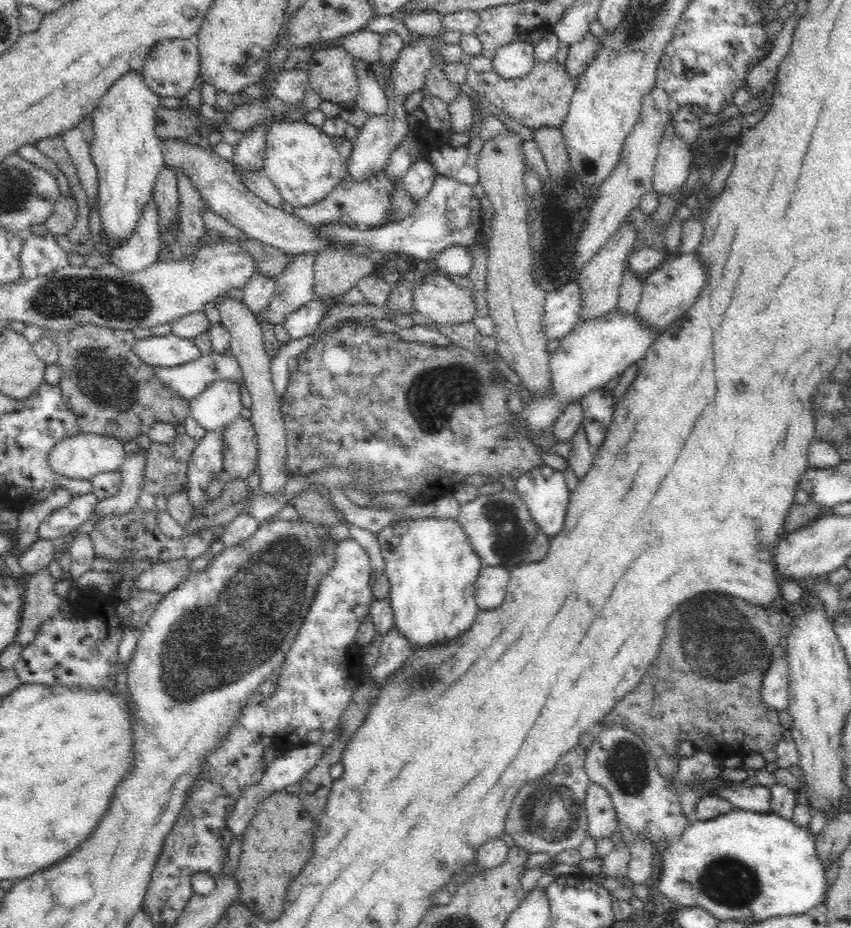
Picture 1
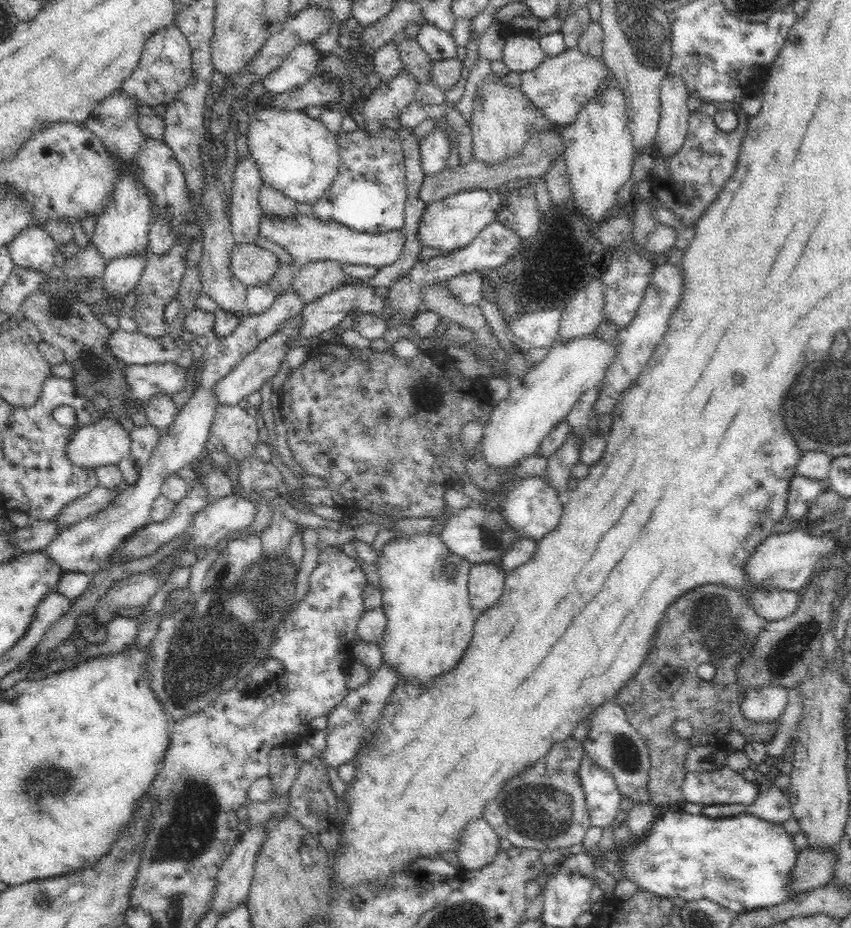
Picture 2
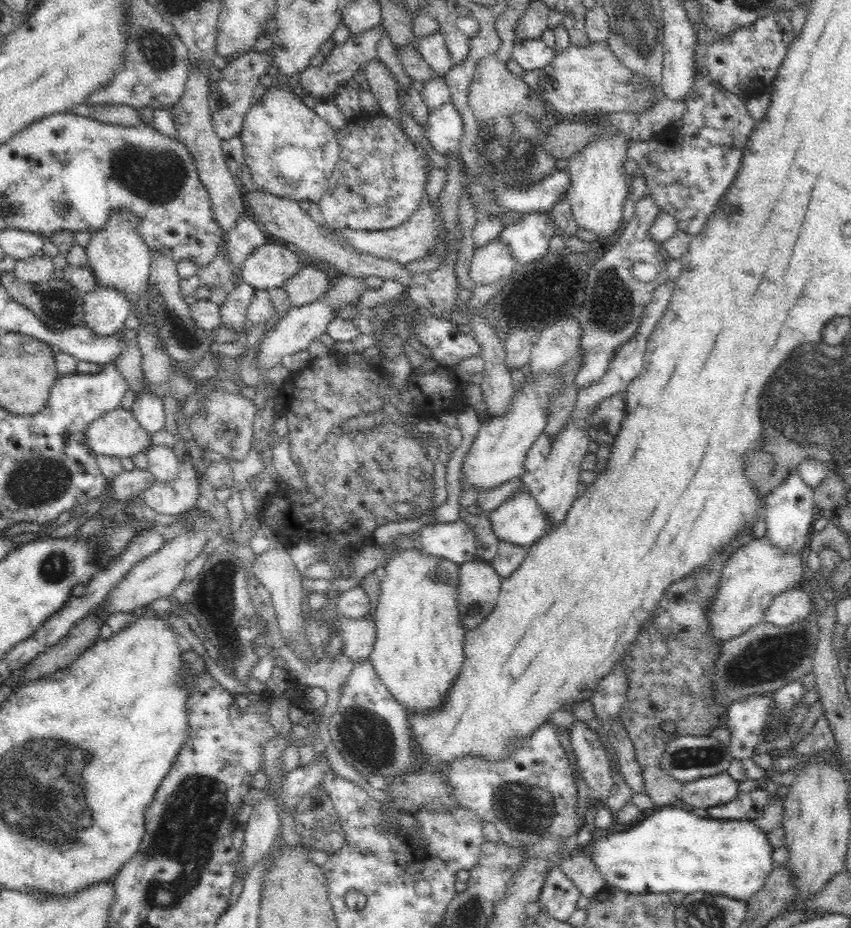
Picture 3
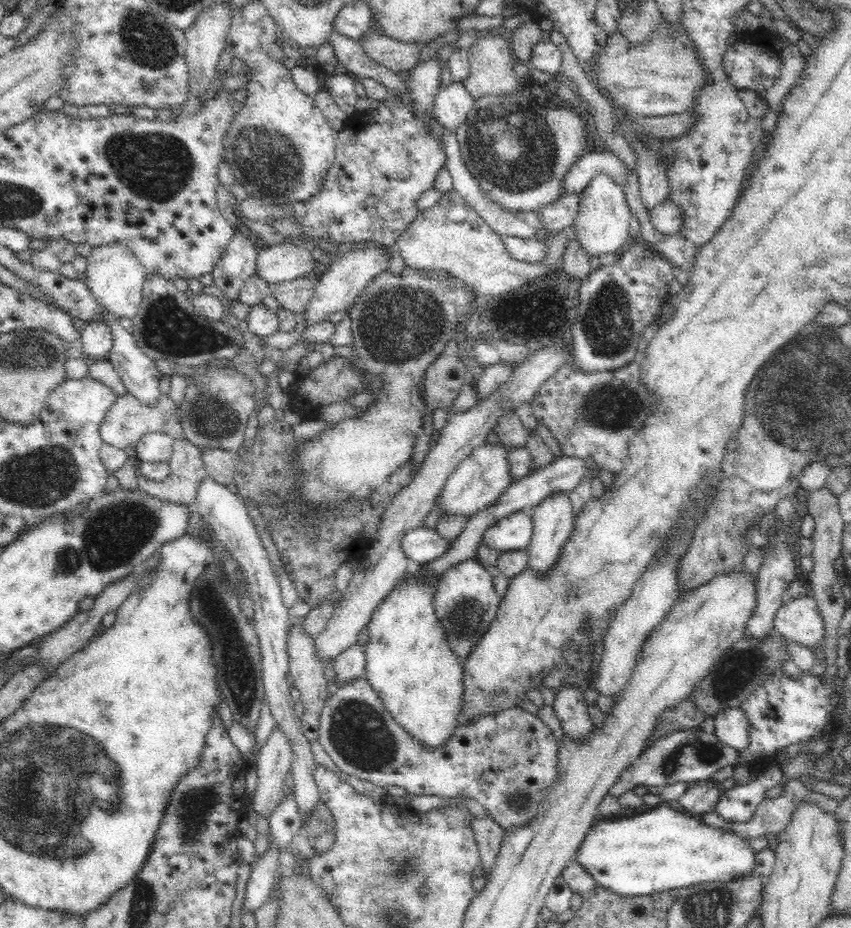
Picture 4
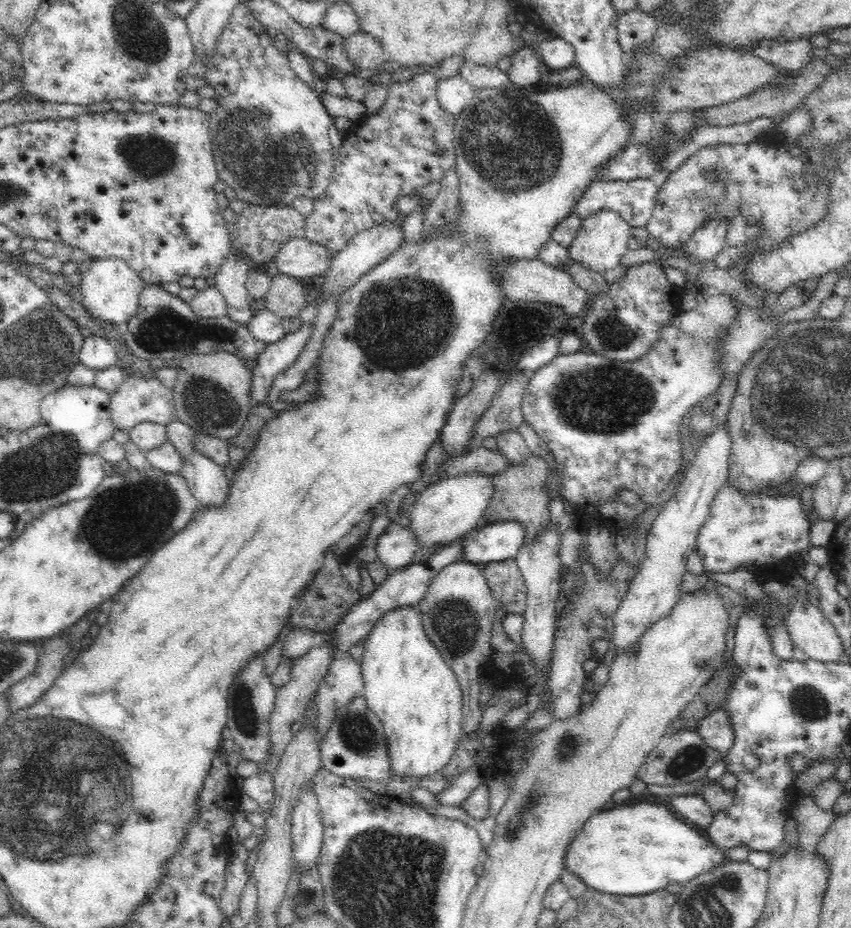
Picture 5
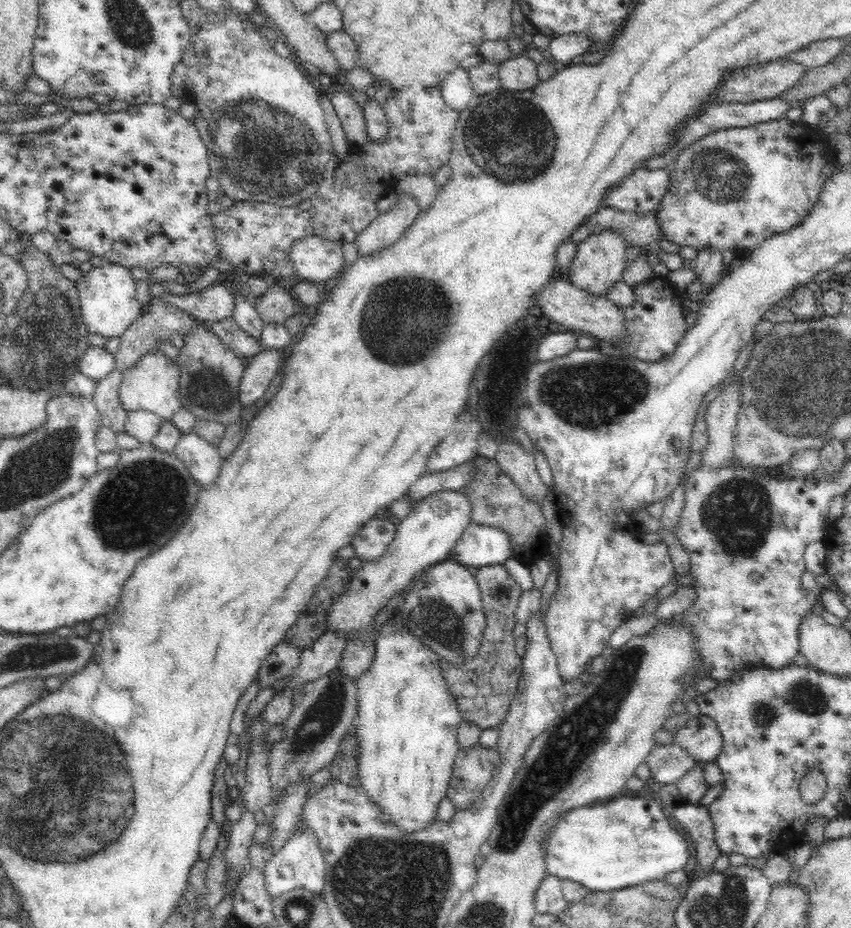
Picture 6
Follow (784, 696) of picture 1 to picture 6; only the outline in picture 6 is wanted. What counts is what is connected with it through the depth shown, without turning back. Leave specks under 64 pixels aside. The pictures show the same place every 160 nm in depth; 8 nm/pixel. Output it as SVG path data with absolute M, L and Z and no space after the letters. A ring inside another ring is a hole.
M700 713L676 731L675 742L703 763L715 760L722 748L723 736L714 719Z

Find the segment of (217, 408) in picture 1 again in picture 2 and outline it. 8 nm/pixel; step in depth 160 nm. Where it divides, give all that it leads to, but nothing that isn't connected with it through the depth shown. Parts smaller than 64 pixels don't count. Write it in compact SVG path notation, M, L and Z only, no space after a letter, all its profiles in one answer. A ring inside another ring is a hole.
M300 315L293 317L282 328L266 337L266 340L260 342L252 352L244 356L236 366L232 367L232 370L226 376L222 376L220 380L216 380L216 384L212 388L212 391L214 391L214 410L216 407L238 405L240 400L246 398L254 391L258 391L270 376L274 376L278 372L280 362L286 359L286 353L288 352L286 342L290 342L290 338L300 338L298 331L301 328L301 317Z

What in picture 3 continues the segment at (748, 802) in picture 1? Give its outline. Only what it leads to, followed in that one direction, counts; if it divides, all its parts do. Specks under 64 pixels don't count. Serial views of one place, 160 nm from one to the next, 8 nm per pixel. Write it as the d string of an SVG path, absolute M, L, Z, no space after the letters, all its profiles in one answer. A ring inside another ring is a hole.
M726 770L706 778L682 782L680 800L689 807L701 807L707 810L715 805L732 802L739 792L739 782Z

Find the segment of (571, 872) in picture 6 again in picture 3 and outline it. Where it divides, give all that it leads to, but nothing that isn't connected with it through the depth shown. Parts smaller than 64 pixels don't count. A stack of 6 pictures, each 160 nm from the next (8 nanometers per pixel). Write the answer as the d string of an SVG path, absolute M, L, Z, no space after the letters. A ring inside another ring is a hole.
M671 805L645 813L631 826L598 833L592 841L592 860L607 886L626 892L707 892L747 904L776 867L767 834L750 820L699 817Z

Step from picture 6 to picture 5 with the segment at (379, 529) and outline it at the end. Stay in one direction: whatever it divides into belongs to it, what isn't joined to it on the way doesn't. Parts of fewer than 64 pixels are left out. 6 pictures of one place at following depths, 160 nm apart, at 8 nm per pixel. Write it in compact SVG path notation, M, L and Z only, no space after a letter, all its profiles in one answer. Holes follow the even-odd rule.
M391 523L378 538L377 560L385 564L389 571L402 569L413 562L421 548L414 531L405 528L404 523Z

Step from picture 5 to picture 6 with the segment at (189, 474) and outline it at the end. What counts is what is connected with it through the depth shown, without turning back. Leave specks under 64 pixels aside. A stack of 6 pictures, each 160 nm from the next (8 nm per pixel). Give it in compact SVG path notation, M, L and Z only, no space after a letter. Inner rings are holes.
M193 430L181 434L174 455L184 462L190 477L198 483L200 490L216 482L223 459L216 447L209 445Z

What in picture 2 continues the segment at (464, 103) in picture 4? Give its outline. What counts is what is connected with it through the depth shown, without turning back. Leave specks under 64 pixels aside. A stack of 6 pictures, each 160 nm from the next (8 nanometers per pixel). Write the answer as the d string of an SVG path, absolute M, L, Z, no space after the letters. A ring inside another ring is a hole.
M435 128L427 137L419 142L420 165L424 178L442 172L447 166L446 161L450 156L450 137L446 131Z

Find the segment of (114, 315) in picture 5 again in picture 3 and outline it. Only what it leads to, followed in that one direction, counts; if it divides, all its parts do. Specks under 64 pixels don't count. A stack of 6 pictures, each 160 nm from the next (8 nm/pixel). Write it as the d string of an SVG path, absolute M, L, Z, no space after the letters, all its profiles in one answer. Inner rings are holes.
M120 210L110 212L106 224L100 230L91 233L91 241L86 245L86 252L88 255L89 267L94 271L97 278L97 284L107 284L107 286L115 286L124 294L127 294L131 300L131 308L136 310L138 300L144 292L144 286L149 282L149 270L151 266L151 247L148 246L140 236L139 233L139 218L134 216L127 210Z

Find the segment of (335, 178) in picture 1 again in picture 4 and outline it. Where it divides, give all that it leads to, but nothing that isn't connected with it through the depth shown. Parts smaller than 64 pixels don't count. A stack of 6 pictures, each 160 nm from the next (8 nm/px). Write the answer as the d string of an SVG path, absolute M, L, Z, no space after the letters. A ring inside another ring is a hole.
M261 1L245 4L236 11L232 34L225 41L225 50L234 58L241 59L248 66L252 80L245 86L248 91L246 102L241 105L234 124L225 132L222 157L232 165L232 170L245 185L248 196L268 200L274 204L304 202L321 192L329 168L335 159L334 132L323 113L315 106L314 97L300 92L294 80L284 67L285 54L281 48L280 32Z

